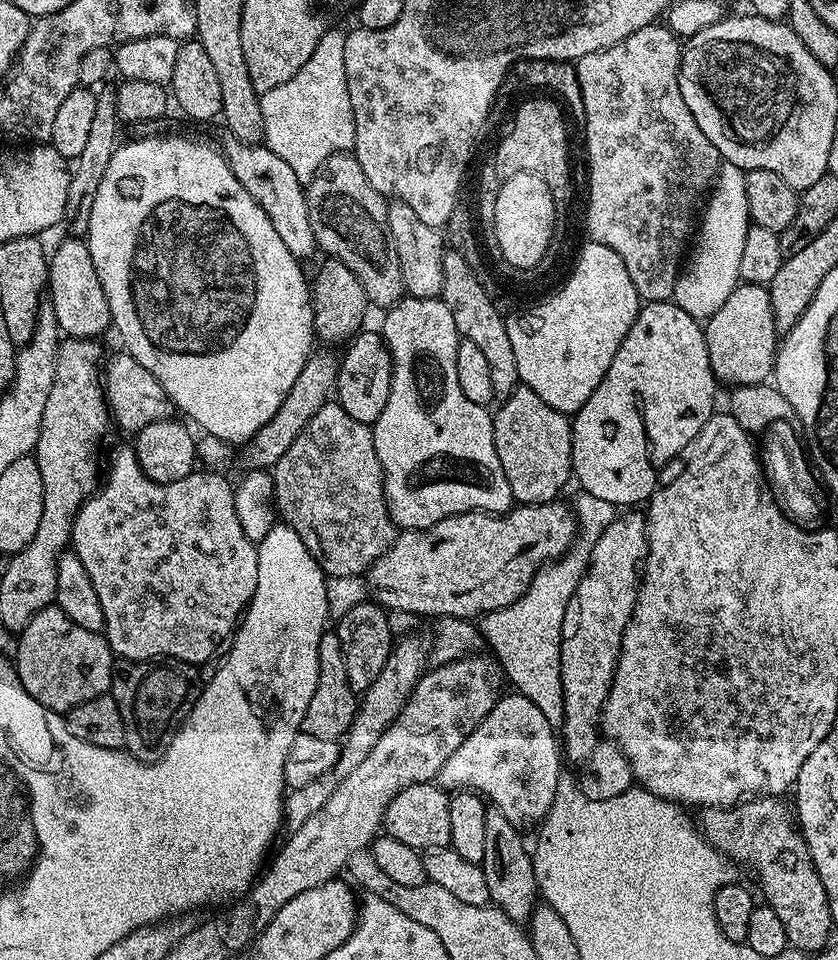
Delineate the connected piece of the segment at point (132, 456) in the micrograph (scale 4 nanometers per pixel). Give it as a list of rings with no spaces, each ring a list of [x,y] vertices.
[[[135,447],[116,448],[112,452],[112,465],[108,468],[108,477],[103,477],[96,491],[84,501],[84,505],[76,511],[72,519],[71,551],[86,566],[86,574],[90,574],[90,582],[94,582],[94,592],[98,594],[98,602],[102,602],[104,615],[103,635],[108,641],[109,648],[120,660],[154,660],[171,658],[185,660],[187,664],[204,666],[204,663],[231,641],[241,619],[242,613],[252,600],[254,590],[258,586],[258,554],[257,545],[247,537],[246,531],[239,522],[235,509],[235,492],[233,481],[230,482],[216,470],[197,470],[186,478],[178,478],[178,482],[159,484],[154,482],[142,470],[136,457]]]

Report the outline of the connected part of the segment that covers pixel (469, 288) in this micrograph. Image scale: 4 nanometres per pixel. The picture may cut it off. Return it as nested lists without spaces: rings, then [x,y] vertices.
[[[453,250],[445,251],[442,258],[442,290],[439,299],[454,314],[454,326],[463,339],[475,342],[481,348],[486,362],[490,365],[490,378],[494,385],[494,394],[497,398],[509,396],[520,384],[518,374],[518,362],[514,358],[514,346],[510,346],[510,334],[508,333],[508,321],[498,309],[497,301],[487,296],[482,288],[482,282],[478,282],[473,270],[470,270],[470,262],[462,258]]]

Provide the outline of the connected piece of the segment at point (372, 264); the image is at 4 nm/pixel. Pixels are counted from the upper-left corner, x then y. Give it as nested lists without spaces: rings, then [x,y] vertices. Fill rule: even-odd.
[[[351,151],[336,152],[326,158],[318,170],[307,181],[306,195],[308,198],[308,213],[311,229],[314,230],[317,247],[327,257],[338,260],[354,271],[358,282],[362,282],[362,290],[368,295],[373,307],[387,310],[405,295],[402,282],[402,270],[398,266],[398,254],[388,229],[389,201],[374,186],[370,186],[370,178],[362,174],[362,166],[357,162]]]

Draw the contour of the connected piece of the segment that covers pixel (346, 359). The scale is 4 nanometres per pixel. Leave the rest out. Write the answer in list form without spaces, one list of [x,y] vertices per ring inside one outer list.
[[[379,331],[357,332],[344,350],[339,361],[339,372],[334,389],[335,399],[342,406],[342,410],[350,414],[350,418],[371,426],[376,423],[378,414],[382,414],[382,409],[386,406],[386,398],[390,398],[392,355],[388,353],[388,346]]]

